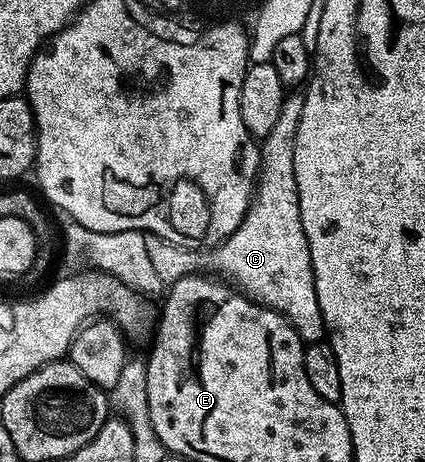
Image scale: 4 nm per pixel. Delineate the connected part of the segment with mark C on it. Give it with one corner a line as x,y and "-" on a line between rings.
288,95
283,101
283,109
277,117
273,130
261,140
261,159
257,164
257,195
252,199
251,208
245,214
241,226
214,253
219,268
227,272
226,279
234,284
243,296
250,298
264,308
286,316
300,340
307,344
317,344
324,339
325,325
321,306
317,302
317,290
313,278
313,266
309,258
309,242
305,238
305,230
301,226
301,206
297,198
297,178
293,174
293,146
297,138
297,126
303,109
303,96

